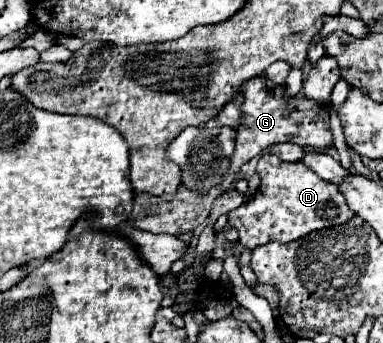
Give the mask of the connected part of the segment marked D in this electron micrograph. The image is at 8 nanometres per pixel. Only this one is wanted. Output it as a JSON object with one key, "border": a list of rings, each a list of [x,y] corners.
{"border":[[[265,153],[259,159],[257,173],[261,175],[259,193],[255,193],[249,203],[243,203],[229,213],[229,225],[239,231],[239,243],[247,249],[255,249],[275,239],[289,243],[311,231],[347,223],[355,215],[339,187],[323,181],[305,163],[283,163],[279,157]]]}

